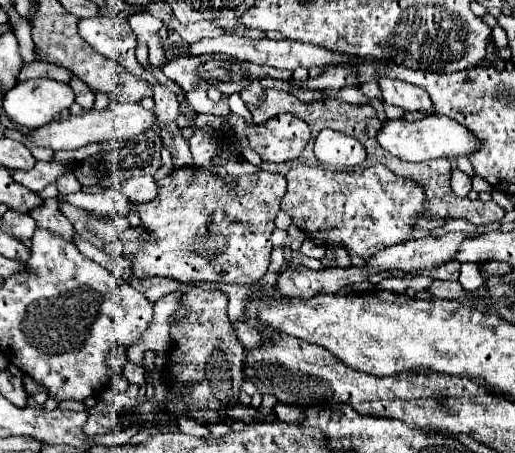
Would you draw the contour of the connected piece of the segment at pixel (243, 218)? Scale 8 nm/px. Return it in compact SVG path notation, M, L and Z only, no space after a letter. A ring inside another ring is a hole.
M183 168L175 174L163 178L157 182L161 190L161 198L153 200L149 204L137 206L131 204L131 210L137 208L141 226L145 228L149 240L143 242L141 250L133 256L129 256L131 272L137 278L145 276L165 276L173 278L177 282L185 284L197 284L197 282L223 282L223 284L253 284L259 282L271 260L271 232L275 230L275 216L279 212L281 198L285 196L285 178L281 174L273 172L255 172L245 174L245 182L237 186L237 190L243 192L229 192L219 176L203 176L195 174L197 168Z

